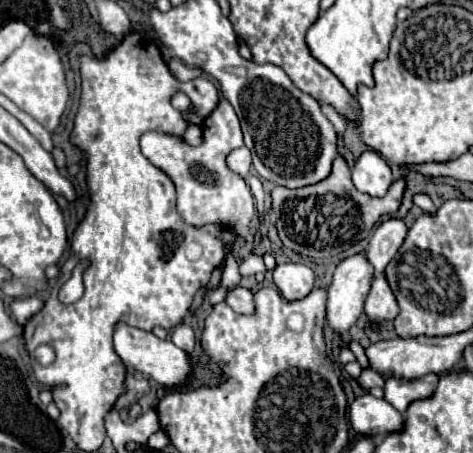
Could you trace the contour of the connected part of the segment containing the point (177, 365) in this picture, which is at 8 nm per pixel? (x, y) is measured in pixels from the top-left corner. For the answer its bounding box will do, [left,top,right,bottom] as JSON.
[113,324,199,388]

